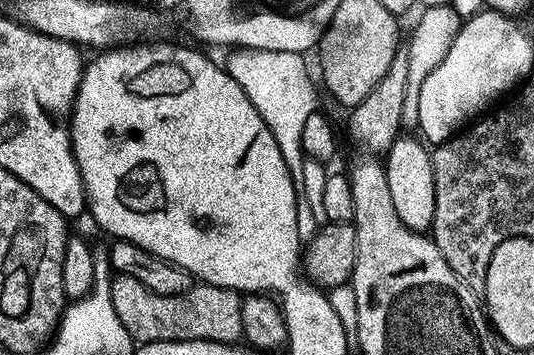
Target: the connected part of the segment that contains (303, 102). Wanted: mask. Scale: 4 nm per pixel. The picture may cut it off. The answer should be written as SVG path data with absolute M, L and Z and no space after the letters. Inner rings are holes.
M236 48L225 60L227 73L237 79L245 91L249 103L257 107L261 119L273 131L277 147L281 147L281 159L289 167L296 194L305 191L305 160L301 147L301 131L309 120L309 115L317 112L315 105L315 85L311 82L311 73L307 70L304 54L293 51L269 51L268 49Z

